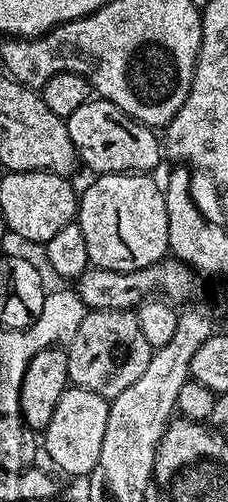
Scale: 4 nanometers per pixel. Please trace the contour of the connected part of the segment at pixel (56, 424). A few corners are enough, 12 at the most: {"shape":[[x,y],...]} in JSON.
{"shape":[[68,387],[41,433],[60,474],[97,467],[108,398]]}

